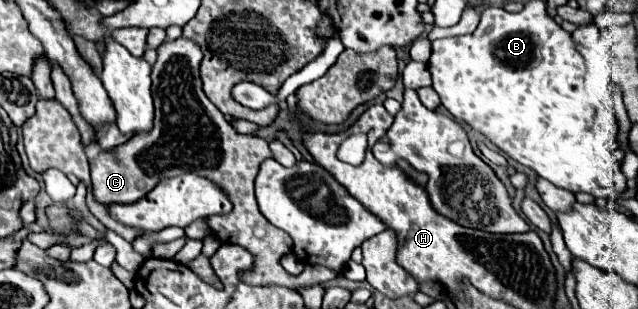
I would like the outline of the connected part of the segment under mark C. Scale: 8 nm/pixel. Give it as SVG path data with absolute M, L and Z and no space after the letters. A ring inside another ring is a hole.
M168 40L158 48L158 60L152 66L156 114L154 126L150 134L136 134L116 152L100 152L94 160L90 160L94 200L104 206L132 204L144 198L160 180L194 172L216 182L234 204L232 212L226 216L208 216L208 226L222 242L238 244L254 256L252 272L241 274L245 283L254 286L278 284L298 290L312 286L314 282L318 284L336 278L334 272L330 272L330 276L316 276L316 280L310 280L310 274L290 276L280 266L280 258L292 250L292 242L284 230L274 228L270 222L266 222L266 218L262 218L262 214L258 214L254 198L254 178L258 174L258 166L266 158L274 156L266 140L238 134L226 122L224 114L218 112L216 106L206 98L200 80L200 60L202 52L194 40Z

